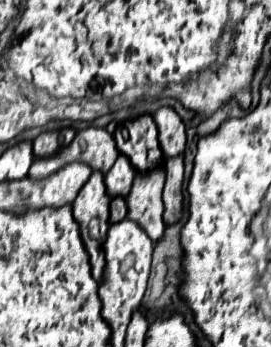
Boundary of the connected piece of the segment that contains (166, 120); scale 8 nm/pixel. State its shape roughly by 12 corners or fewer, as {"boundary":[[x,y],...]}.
{"boundary":[[170,107],[154,115],[164,157],[184,155],[186,127]]}

